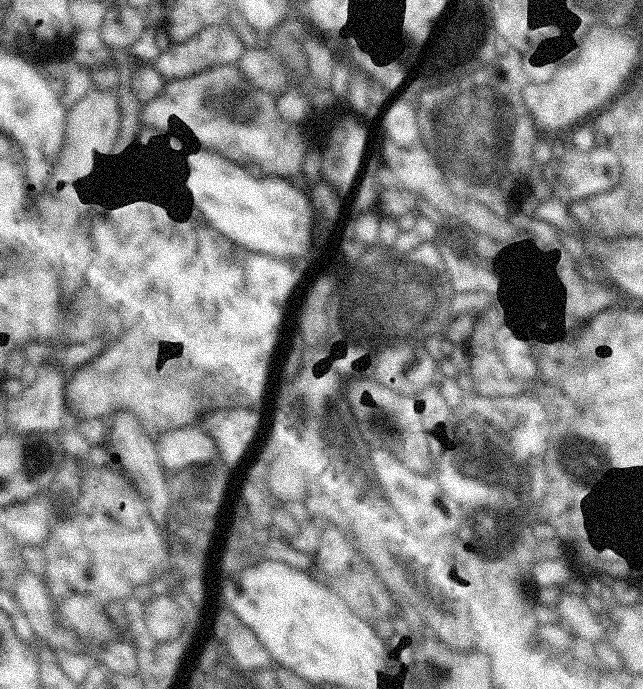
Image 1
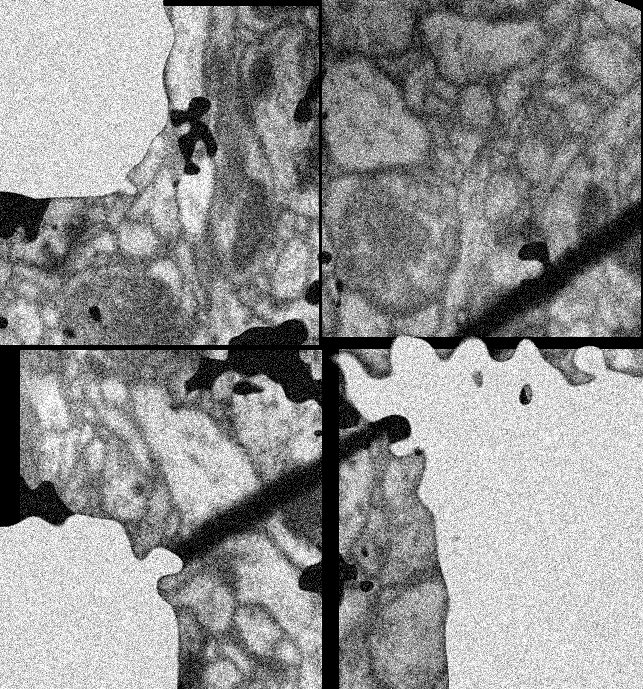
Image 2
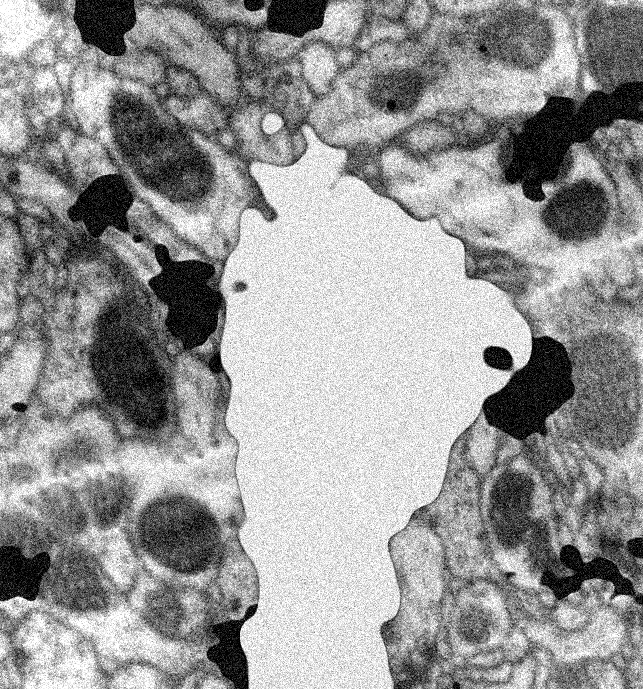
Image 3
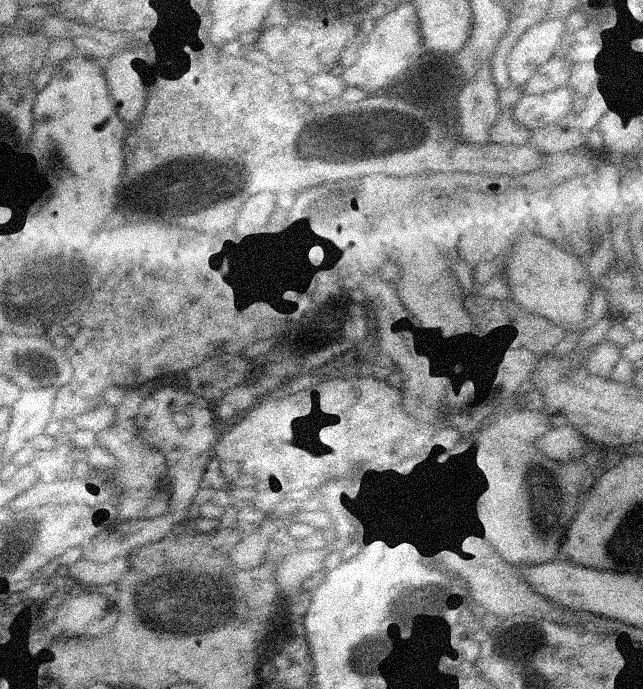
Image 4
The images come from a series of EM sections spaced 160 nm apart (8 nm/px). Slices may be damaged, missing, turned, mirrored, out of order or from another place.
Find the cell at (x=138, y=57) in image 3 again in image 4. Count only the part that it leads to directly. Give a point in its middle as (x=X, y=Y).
(x=504, y=133)

